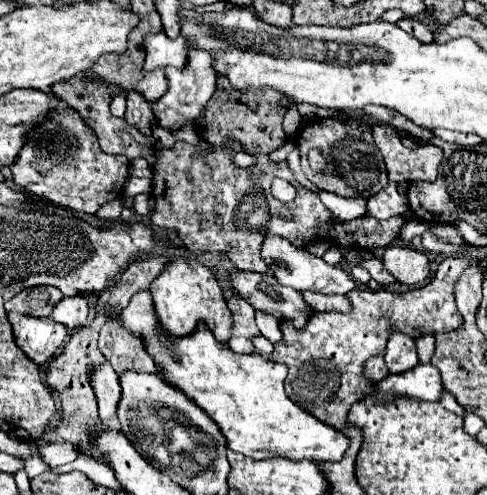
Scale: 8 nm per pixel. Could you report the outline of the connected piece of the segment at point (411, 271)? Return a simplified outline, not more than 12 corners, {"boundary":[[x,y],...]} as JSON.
{"boundary":[[392,244],[386,270],[402,284],[422,284],[430,274],[424,250]]}

